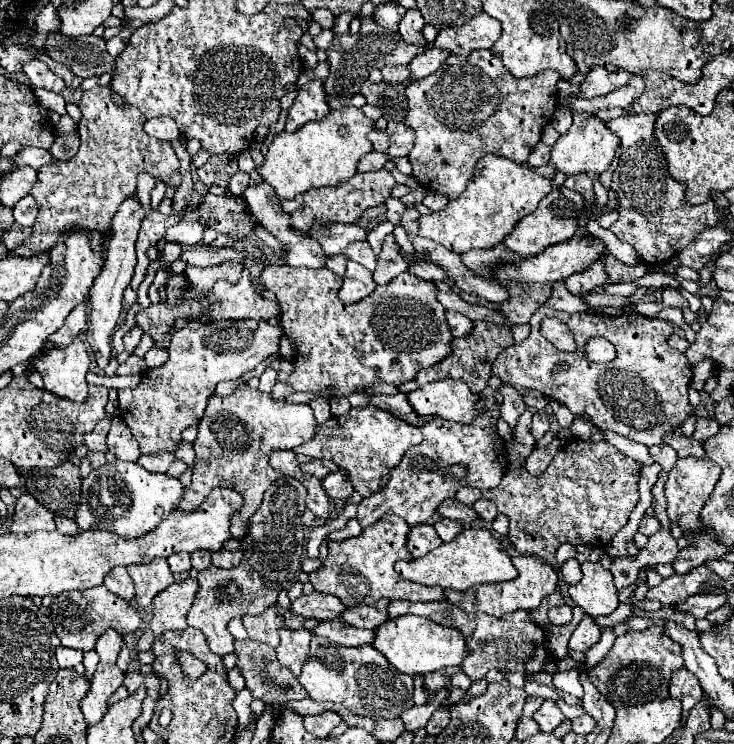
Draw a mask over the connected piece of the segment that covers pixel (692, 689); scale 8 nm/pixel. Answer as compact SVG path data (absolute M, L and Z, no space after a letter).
M681 668L679 672L675 672L675 678L671 678L669 694L673 698L681 700L681 704L683 704L681 724L685 724L689 710L703 698L703 688L699 688L699 680L695 680L695 676L691 676L691 672Z

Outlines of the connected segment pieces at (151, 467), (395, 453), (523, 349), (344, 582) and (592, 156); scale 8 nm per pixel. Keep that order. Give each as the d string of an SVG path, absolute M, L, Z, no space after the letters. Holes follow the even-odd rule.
M157 452L157 454L145 454L137 462L147 468L149 472L167 472L175 456L171 452Z
M377 406L365 408L351 408L349 414L333 418L331 422L317 426L315 438L307 444L295 448L297 454L307 454L313 458L327 458L333 460L341 470L349 472L349 480L353 488L363 496L371 496L371 492L379 490L385 484L389 470L399 464L401 456L407 448L421 442L421 430L417 426L391 416L389 412Z
M541 306L533 318L531 318L531 334L527 340L523 340L521 344L513 344L507 350L503 350L495 364L493 364L493 374L499 376L503 382L509 382L517 388L517 392L527 390L539 390L543 396L557 400L561 404L565 404L575 416L579 414L589 414L593 424L599 430L613 430L629 440L635 440L639 444L645 446L653 446L653 444L663 444L663 438L671 432L675 432L689 416L695 416L695 406L689 404L687 398L687 386L691 382L693 376L693 366L689 364L689 360L685 358L685 354L681 354L679 350L671 348L667 344L667 338L673 334L673 324L659 320L659 318L645 318L639 314L619 314L619 316L605 316L605 314L567 314L567 312L557 312L551 310L547 306ZM553 316L557 320L561 320L563 324L569 324L569 330L573 332L575 340L579 342L579 348L575 352L563 352L557 350L553 342L549 342L541 332L541 320ZM593 336L603 336L605 340L609 340L615 346L615 360L609 364L593 364L585 358L583 354L583 346L589 338ZM555 366L563 366L563 370L555 372Z
M383 516L371 528L365 528L361 536L349 538L343 542L329 542L329 556L325 564L309 574L309 582L317 592L337 596L345 608L357 608L373 604L379 598L385 600L409 600L409 602L433 602L445 600L445 590L439 586L423 586L415 582L407 582L397 576L393 564L403 560L411 560L409 550L405 548L405 540L409 534L409 524L399 516Z
M573 112L573 124L551 148L549 164L555 166L555 170L563 172L565 176L575 176L575 174L583 174L583 172L601 174L611 166L617 146L619 146L619 138L613 132L609 132L609 128L605 128L605 124L599 118Z

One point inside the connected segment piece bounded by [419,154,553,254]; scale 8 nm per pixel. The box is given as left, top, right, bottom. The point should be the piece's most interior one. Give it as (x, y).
(501, 192)

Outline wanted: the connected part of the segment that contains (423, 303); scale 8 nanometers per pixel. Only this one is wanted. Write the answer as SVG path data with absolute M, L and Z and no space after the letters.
M267 266L261 274L267 290L271 290L281 304L281 326L285 336L295 346L295 370L287 384L295 392L317 392L329 398L347 398L353 392L365 392L373 384L403 384L413 380L423 368L429 368L451 354L453 334L445 318L445 308L437 300L435 282L423 280L415 274L403 272L387 286L377 286L373 294L357 304L345 306L339 300L341 278L329 268L307 270L291 266Z

